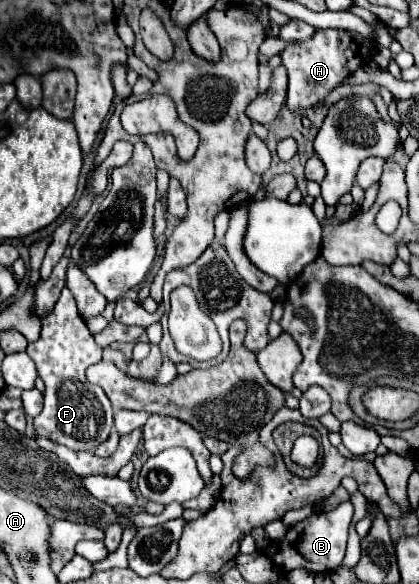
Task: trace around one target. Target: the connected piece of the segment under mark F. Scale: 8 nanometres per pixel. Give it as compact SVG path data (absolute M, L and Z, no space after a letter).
M69 289L61 291L55 309L41 319L41 337L29 343L27 355L35 361L39 377L45 381L45 407L35 417L35 431L39 437L47 437L73 451L95 451L103 443L113 427L111 403L97 385L87 383L85 369L101 359L101 347L93 341L85 321L77 313L77 303Z

